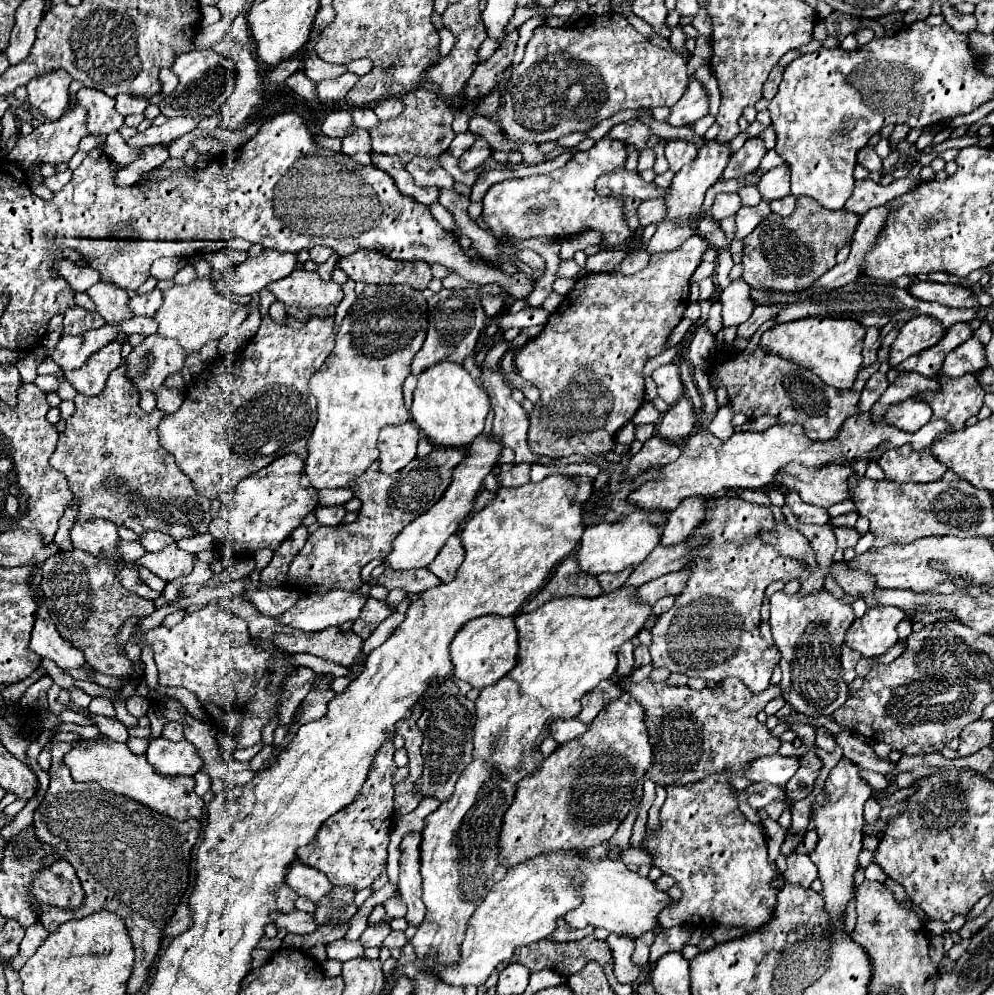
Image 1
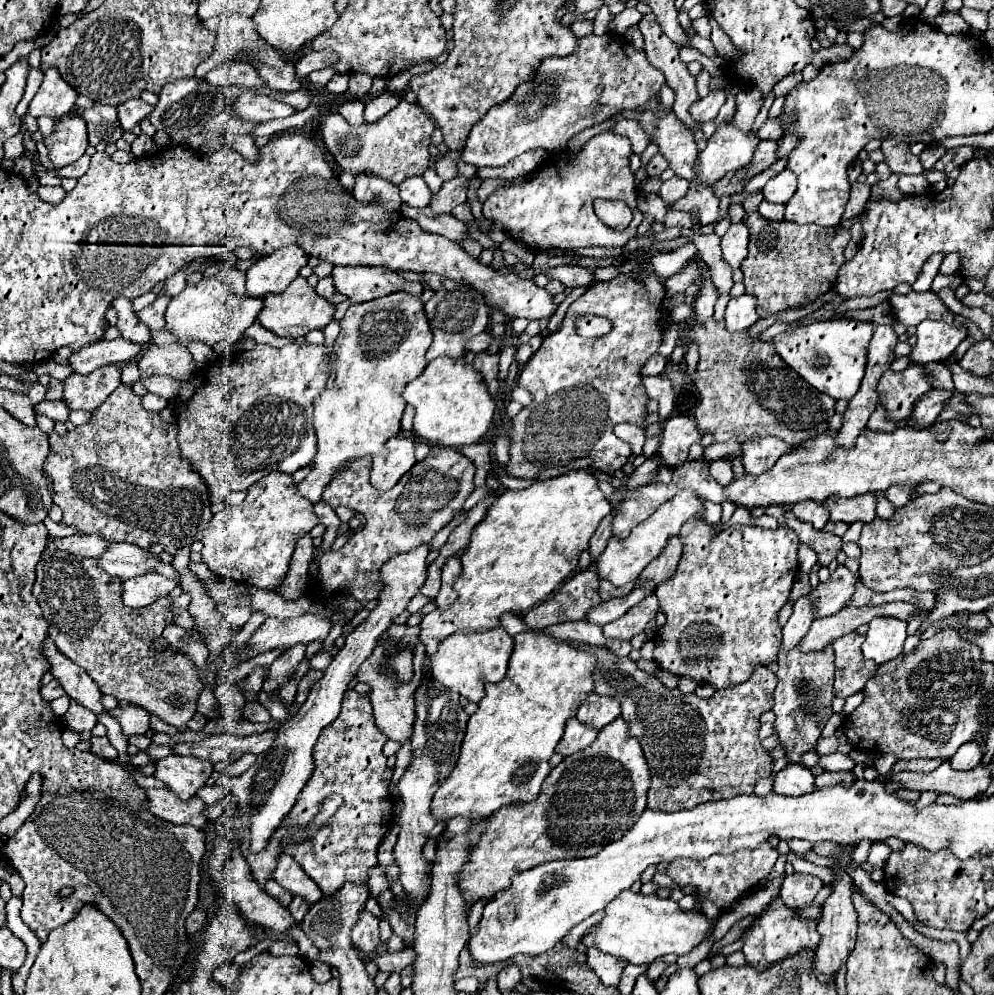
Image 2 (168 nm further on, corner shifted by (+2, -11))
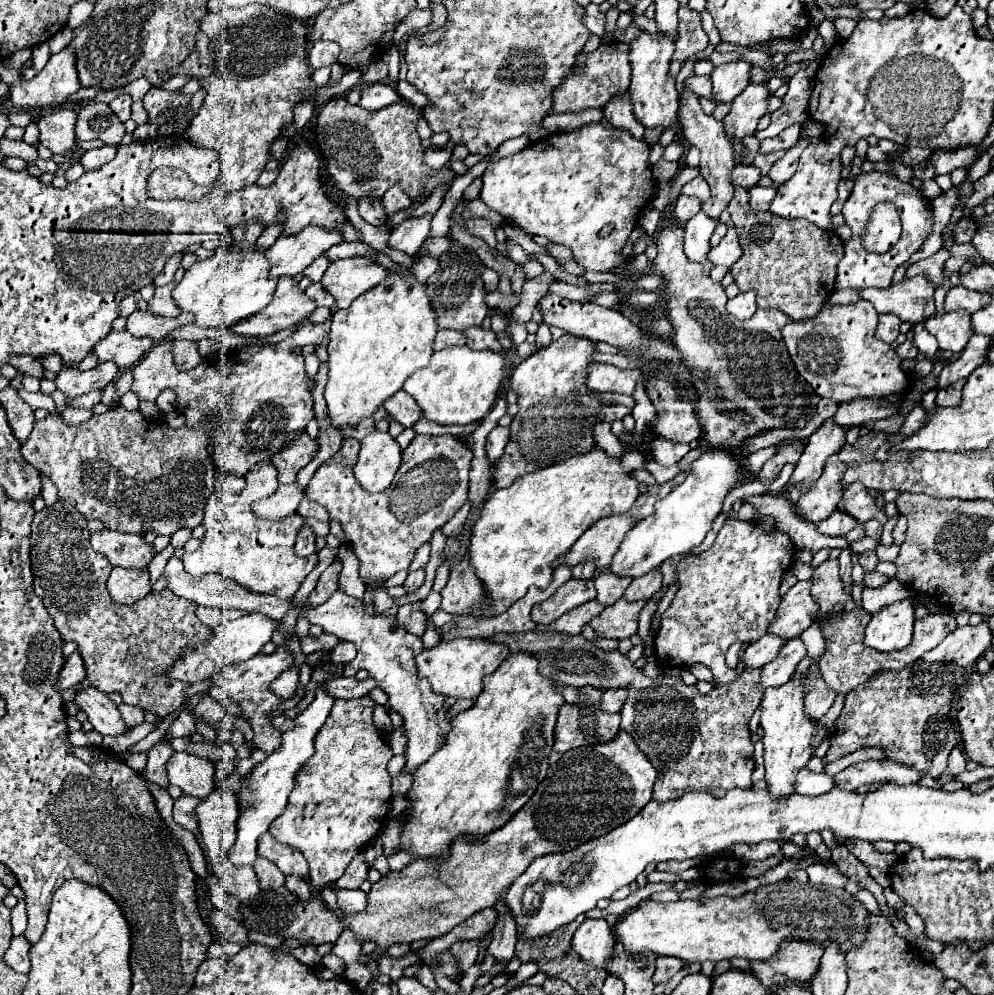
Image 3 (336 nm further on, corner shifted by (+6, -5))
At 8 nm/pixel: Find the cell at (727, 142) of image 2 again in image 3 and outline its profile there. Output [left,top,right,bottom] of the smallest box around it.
[723,85,769,143]

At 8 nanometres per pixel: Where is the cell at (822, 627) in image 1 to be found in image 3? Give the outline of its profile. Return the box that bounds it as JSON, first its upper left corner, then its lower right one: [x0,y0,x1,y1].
[761,671,817,797]

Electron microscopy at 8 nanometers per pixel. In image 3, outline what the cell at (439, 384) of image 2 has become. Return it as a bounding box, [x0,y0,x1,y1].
[403,347,507,425]

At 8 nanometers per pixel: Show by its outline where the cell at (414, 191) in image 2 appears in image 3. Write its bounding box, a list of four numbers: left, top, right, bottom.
[383,183,411,215]

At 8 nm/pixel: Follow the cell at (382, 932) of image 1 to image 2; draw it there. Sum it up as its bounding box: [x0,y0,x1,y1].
[351,909,379,955]

